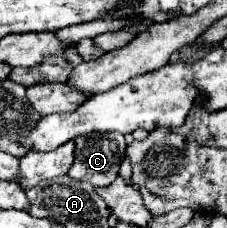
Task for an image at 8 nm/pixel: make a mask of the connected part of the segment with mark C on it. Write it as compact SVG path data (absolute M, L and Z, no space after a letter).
M93 132L75 140L75 162L69 176L91 182L95 188L109 186L125 158L125 138L119 132Z

